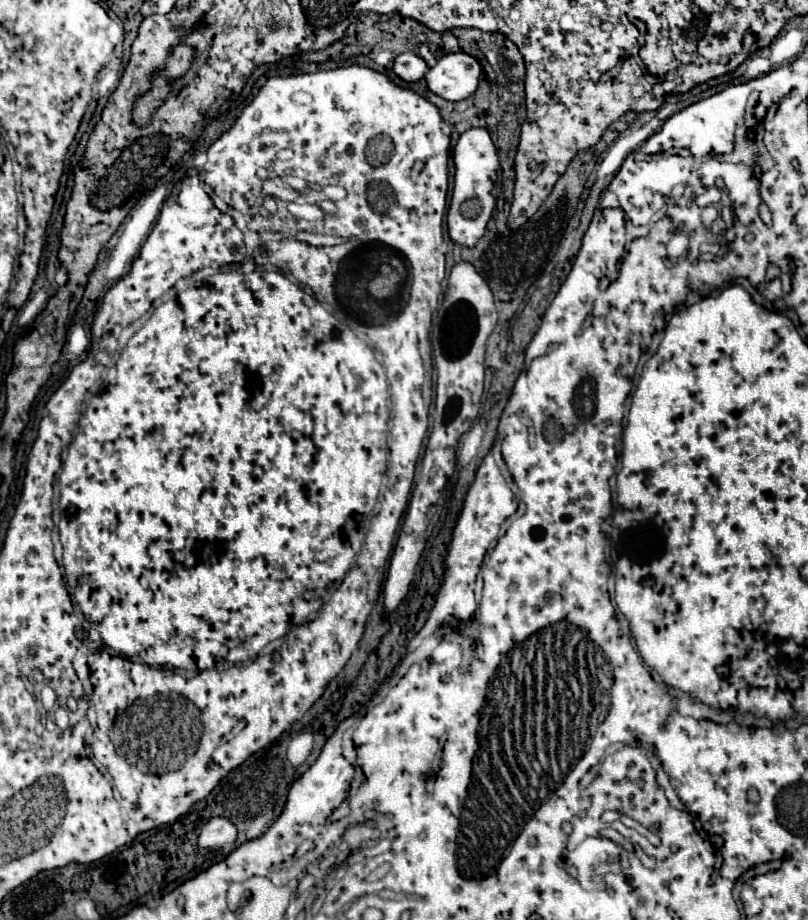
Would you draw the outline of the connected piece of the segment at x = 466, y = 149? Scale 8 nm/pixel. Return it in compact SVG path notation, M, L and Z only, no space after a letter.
M487 128L465 130L453 148L453 160L455 160L455 186L449 212L446 214L447 230L453 242L473 246L485 232L485 226L493 214L495 200L501 188L499 156Z

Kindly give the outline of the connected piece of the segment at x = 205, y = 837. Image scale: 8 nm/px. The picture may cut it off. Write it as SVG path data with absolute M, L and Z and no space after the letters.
M211 818L199 834L199 848L201 852L221 848L225 842L235 842L235 836L237 836L237 828L233 826L231 820Z

